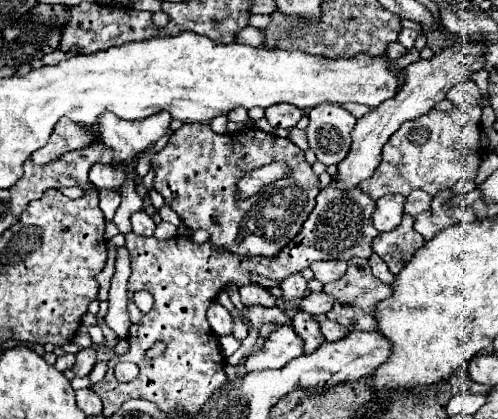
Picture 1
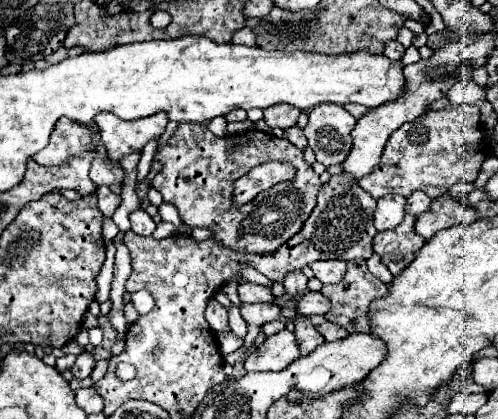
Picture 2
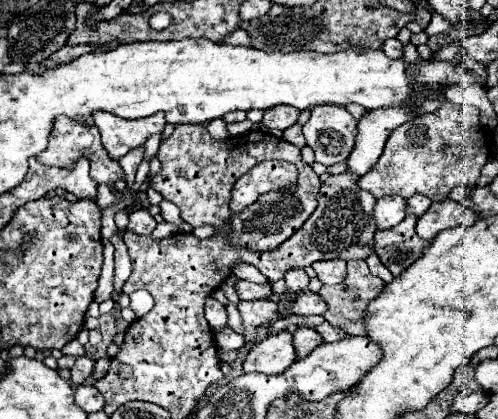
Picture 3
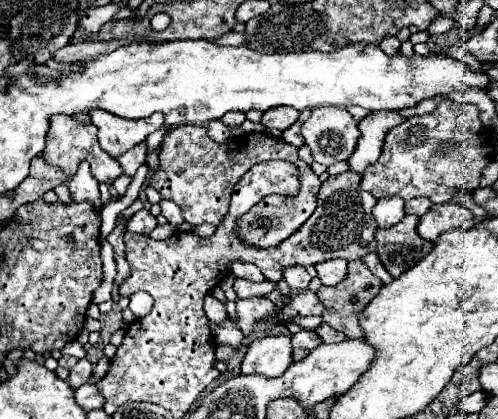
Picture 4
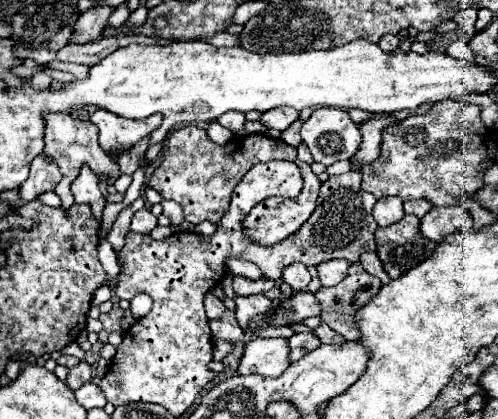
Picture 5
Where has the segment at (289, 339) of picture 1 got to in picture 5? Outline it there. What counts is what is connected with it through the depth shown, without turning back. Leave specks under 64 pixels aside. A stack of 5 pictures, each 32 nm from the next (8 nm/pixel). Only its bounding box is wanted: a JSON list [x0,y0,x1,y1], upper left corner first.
[240,338,288,378]

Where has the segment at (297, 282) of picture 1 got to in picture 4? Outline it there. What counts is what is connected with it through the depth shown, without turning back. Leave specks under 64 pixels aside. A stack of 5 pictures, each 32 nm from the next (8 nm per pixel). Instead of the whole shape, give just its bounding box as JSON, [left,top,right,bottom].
[284,266,310,292]

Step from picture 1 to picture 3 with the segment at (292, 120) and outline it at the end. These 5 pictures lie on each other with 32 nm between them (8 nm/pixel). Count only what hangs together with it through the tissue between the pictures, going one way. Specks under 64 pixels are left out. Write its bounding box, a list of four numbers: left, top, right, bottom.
[264,106,298,130]

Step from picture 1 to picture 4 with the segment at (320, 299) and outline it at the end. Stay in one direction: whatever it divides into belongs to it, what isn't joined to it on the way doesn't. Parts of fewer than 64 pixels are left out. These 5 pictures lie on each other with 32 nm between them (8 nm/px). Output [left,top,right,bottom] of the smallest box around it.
[278,290,324,320]

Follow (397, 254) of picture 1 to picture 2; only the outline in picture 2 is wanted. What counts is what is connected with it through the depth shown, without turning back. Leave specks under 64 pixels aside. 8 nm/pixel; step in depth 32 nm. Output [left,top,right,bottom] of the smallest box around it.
[374,214,426,276]

